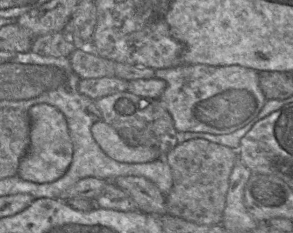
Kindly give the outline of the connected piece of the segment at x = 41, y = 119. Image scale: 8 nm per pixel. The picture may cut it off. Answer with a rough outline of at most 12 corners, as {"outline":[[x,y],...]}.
{"outline":[[29,111],[30,143],[17,175],[50,183],[68,170],[73,145],[64,115]]}

